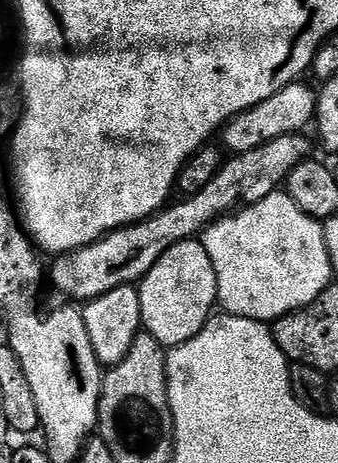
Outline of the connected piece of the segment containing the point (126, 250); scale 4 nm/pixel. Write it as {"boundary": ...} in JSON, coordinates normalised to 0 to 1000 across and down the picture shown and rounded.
{"boundary":[[[896,287],[820,296],[820,305],[737,322],[737,330],[683,335],[642,382],[630,382],[630,391],[618,391],[618,400],[607,400],[607,408],[580,421],[533,428],[533,438],[509,436],[414,482],[349,490],[284,525],[160,553],[148,562],[154,568],[145,568],[145,611],[151,603],[154,616],[180,635],[210,644],[201,648],[246,659],[311,633],[334,633],[334,624],[349,620],[408,613],[464,572],[467,559],[530,523],[598,510],[601,497],[639,473],[704,449],[749,443],[828,410],[846,397],[855,374],[867,374],[867,365],[879,365],[879,356],[905,343],[923,341],[926,326],[908,296]]]}

